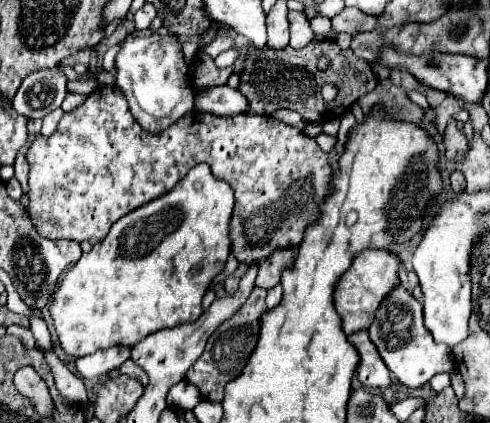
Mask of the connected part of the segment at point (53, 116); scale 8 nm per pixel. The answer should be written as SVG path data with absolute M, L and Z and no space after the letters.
M57 108L57 110L53 110L51 114L47 114L45 118L43 118L43 128L41 128L41 134L43 136L51 136L55 130L57 130L57 124L59 124L59 120L61 120L61 116L63 116L65 112L61 110L61 108Z

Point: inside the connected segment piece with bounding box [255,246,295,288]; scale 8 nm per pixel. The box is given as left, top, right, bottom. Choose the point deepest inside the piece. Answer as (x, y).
(269, 274)

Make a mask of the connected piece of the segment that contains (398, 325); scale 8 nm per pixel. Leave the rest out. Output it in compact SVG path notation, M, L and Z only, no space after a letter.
M401 284L383 300L377 310L375 322L369 328L369 336L375 342L387 368L397 376L397 380L409 388L423 386L439 372L449 372L453 368L453 356L447 346L433 340L431 332L423 324L423 306L417 302Z

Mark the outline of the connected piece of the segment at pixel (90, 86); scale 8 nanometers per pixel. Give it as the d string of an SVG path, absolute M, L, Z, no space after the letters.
M75 80L75 82L67 82L67 90L69 90L69 92L91 94L95 88L97 88L97 80L89 80L89 82L81 82L81 80Z

